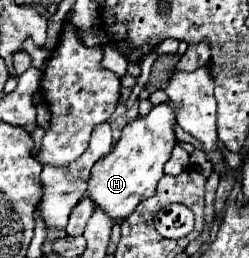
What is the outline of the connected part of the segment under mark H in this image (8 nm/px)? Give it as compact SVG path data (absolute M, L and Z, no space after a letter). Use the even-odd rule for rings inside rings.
M171 102L155 104L147 116L137 116L135 120L127 122L113 150L93 166L87 194L113 220L117 222L125 220L137 208L139 202L155 194L157 182L163 178L163 166L171 158L171 150L177 142L175 114L177 114L175 104Z

